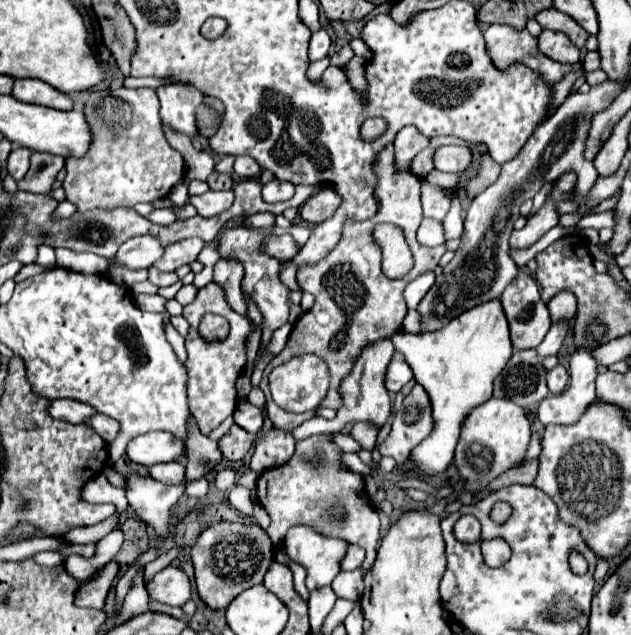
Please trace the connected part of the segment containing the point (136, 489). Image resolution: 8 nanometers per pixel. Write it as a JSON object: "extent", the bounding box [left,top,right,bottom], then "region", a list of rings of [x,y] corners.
{"extent":[126,475,186,539],"region":[[[132,475],[128,481],[126,497],[134,513],[154,529],[158,539],[170,539],[172,535],[172,507],[182,497],[186,485],[164,485],[160,481]]]}

